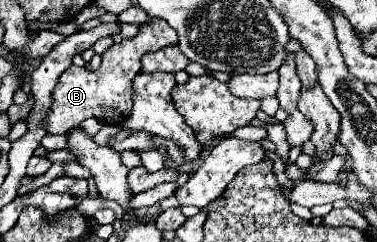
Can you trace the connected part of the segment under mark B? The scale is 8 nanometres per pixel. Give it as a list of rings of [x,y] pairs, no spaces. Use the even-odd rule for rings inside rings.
[[[150,17],[138,27],[138,33],[132,39],[122,39],[122,43],[112,45],[102,55],[100,69],[88,71],[85,66],[70,65],[60,75],[60,81],[54,89],[54,103],[48,113],[48,133],[62,135],[88,117],[96,117],[106,123],[120,123],[132,111],[132,79],[140,73],[140,57],[176,41],[178,37],[174,29],[164,19]]]

